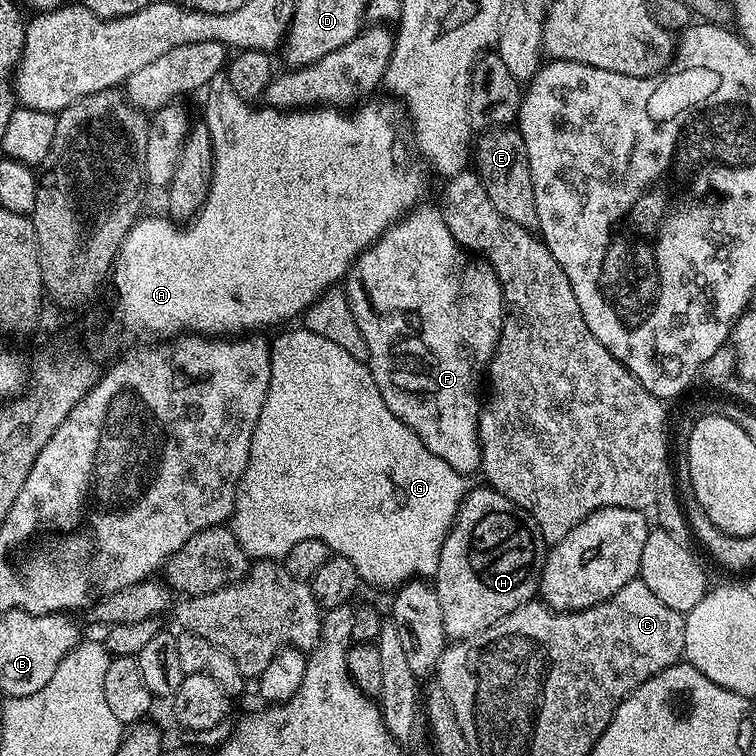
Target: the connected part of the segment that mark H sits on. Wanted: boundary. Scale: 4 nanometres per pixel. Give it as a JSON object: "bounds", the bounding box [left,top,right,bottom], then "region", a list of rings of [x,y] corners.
{"bounds":[434,486,546,641],"region":[[[491,486],[484,488],[473,487],[464,495],[464,502],[460,505],[460,510],[456,514],[456,520],[452,523],[452,528],[448,532],[448,537],[442,542],[442,554],[438,558],[436,575],[434,577],[434,587],[438,594],[438,606],[442,608],[442,626],[444,635],[449,641],[467,640],[470,636],[477,636],[479,632],[485,632],[490,626],[494,626],[503,616],[509,616],[518,606],[527,604],[529,600],[537,595],[540,582],[540,565],[542,563],[542,549],[546,541],[540,534],[540,528],[534,522],[534,518],[526,510],[522,510],[510,498],[506,498],[501,492],[497,492]]]}

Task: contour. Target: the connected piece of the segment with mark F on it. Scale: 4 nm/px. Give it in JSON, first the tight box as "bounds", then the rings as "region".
{"bounds":[346,202,506,474],"region":[[[428,202],[421,203],[412,209],[407,216],[399,219],[385,230],[376,242],[365,248],[361,252],[352,267],[348,269],[346,277],[346,295],[350,310],[353,312],[354,320],[358,324],[358,329],[362,332],[362,337],[369,347],[369,358],[366,365],[372,372],[374,382],[377,383],[378,390],[381,391],[382,398],[386,406],[397,416],[442,462],[454,466],[454,470],[471,474],[479,473],[480,467],[480,409],[482,407],[482,381],[486,376],[486,369],[492,360],[492,355],[496,349],[496,343],[500,337],[500,331],[504,325],[504,313],[506,305],[502,286],[498,282],[496,272],[488,265],[487,260],[477,258],[473,253],[465,250],[464,247],[450,234],[450,226],[446,226],[444,213],[439,207],[431,208]]]}

